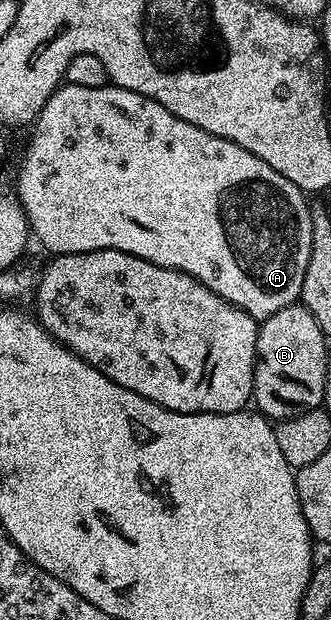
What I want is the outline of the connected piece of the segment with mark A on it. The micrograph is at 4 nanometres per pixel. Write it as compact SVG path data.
M63 83L40 110L38 119L32 125L32 131L34 133L31 134L30 141L26 144L26 153L22 156L22 165L18 168L16 195L22 203L33 239L39 240L50 254L95 252L105 248L127 252L156 266L188 274L194 280L208 286L208 290L212 290L220 298L232 302L237 308L244 309L253 320L259 322L276 314L276 310L284 310L284 306L299 303L304 286L304 274L308 270L308 258L312 258L312 218L311 205L306 204L307 193L300 191L292 182L288 182L284 174L276 174L276 170L272 170L268 162L260 162L260 158L244 150L244 146L236 146L236 142L228 142L228 138L208 134L208 130L200 130L200 126L192 126L192 122L176 118L172 110L160 106L160 102L152 98L144 98L132 90L113 86L93 88Z

